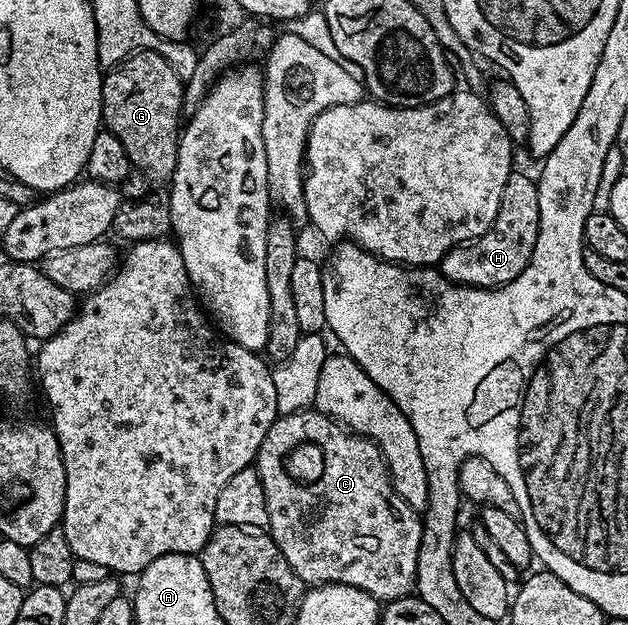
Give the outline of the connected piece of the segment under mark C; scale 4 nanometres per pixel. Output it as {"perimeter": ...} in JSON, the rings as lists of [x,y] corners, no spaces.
{"perimeter":[[[318,410],[289,413],[280,415],[273,422],[273,426],[269,426],[269,434],[265,434],[265,442],[261,442],[259,455],[255,457],[253,464],[258,469],[261,484],[264,486],[265,503],[269,512],[267,524],[269,534],[275,539],[275,545],[279,547],[281,554],[285,554],[285,562],[289,562],[292,570],[303,579],[304,585],[344,584],[345,586],[357,586],[359,590],[365,590],[380,602],[399,600],[414,589],[417,554],[421,550],[423,521],[420,513],[414,512],[409,506],[409,502],[405,502],[405,498],[401,498],[401,494],[397,494],[385,458],[372,440],[367,439],[366,436],[357,435],[350,428],[344,428],[339,421]]]}

